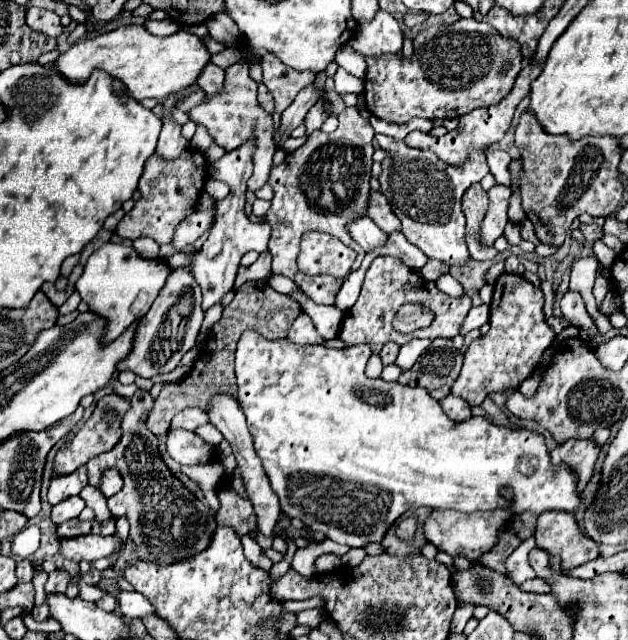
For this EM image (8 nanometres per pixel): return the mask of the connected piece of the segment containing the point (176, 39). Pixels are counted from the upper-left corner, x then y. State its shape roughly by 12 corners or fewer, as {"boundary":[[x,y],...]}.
{"boundary":[[120,26],[74,44],[54,68],[68,82],[104,70],[124,96],[160,100],[210,60],[188,32]]}

